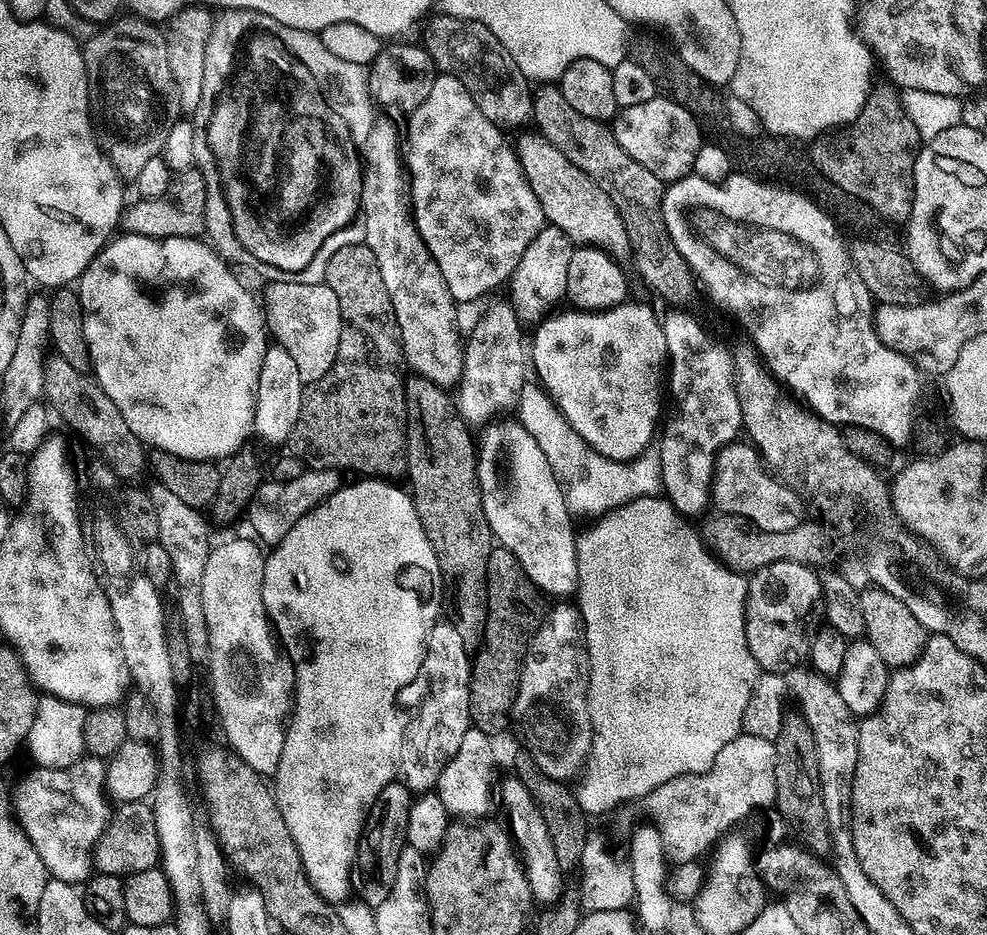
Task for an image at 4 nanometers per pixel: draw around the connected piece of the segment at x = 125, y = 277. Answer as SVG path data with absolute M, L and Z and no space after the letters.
M120 234L90 261L86 271L80 275L78 291L91 375L100 385L100 389L108 395L110 402L118 406L122 418L126 418L126 426L130 426L130 430L134 430L134 434L145 445L161 448L187 460L220 462L239 452L249 443L248 436L253 435L252 423L256 409L258 374L262 370L262 358L270 347L270 333L265 325L264 313L257 297L255 300L244 289L243 282L231 271L235 272L228 261L223 260L216 253L216 249L203 239L194 236L157 238L139 234Z

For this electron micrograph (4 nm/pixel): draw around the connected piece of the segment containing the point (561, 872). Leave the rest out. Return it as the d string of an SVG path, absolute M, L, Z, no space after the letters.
M512 774L501 788L499 785L498 800L499 803L501 800L508 807L506 824L515 845L522 853L522 863L524 871L528 873L528 885L532 891L533 901L537 905L540 903L555 906L566 892L564 889L566 872L565 869L558 866L558 857L550 838L550 832L546 828L545 819L539 813L539 806L536 805L535 798L531 796L523 782L515 774Z

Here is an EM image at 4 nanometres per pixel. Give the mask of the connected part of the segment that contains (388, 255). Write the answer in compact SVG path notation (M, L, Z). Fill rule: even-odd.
M373 119L371 128L363 133L361 196L359 207L364 214L363 243L374 250L374 258L378 258L378 270L382 270L382 282L386 282L386 290L390 294L392 309L396 315L396 327L400 329L400 345L404 347L404 358L407 367L415 375L430 378L440 388L452 390L459 385L462 366L464 365L464 345L462 333L456 321L457 301L450 294L450 286L446 286L446 278L442 278L442 270L438 270L438 262L426 250L426 242L416 229L412 219L412 197L410 180L406 175L406 164L402 159L402 132L396 129L392 120Z

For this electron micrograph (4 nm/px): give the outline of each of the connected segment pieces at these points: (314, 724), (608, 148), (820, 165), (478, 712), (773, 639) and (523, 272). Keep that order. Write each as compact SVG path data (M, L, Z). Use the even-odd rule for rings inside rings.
M384 478L363 479L357 484L346 484L337 488L336 492L327 496L317 508L311 508L305 516L298 518L286 538L282 538L282 542L267 553L262 574L262 602L266 606L266 614L272 622L283 651L292 662L292 669L296 672L294 707L286 724L284 749L274 771L274 793L309 882L327 902L344 900L351 888L353 891L356 854L360 850L362 833L369 823L368 811L371 810L372 803L376 804L381 799L383 788L397 779L400 747L406 731L406 716L396 709L396 695L407 686L408 680L421 675L426 654L426 638L437 619L432 599L435 596L437 599L442 588L438 558L430 546L430 538L426 538L426 530L422 530L422 522L418 518L411 495L405 489L403 492L398 485L392 484L396 482L389 482Z
M540 86L535 89L532 98L532 124L538 129L539 135L558 146L558 150L562 150L562 154L566 154L566 158L570 158L570 162L574 162L574 166L578 166L578 170L582 170L587 176L592 172L606 170L608 156L618 147L614 146L616 139L607 123L586 118L586 114L578 114L578 110L574 110L574 106L570 106L570 102L562 98L559 87L556 86Z
M873 87L868 94L868 101L862 110L848 124L837 126L819 136L810 144L812 164L817 172L828 180L838 182L842 190L854 194L865 205L868 204L884 220L893 220L903 225L912 217L912 175L916 165L916 155L922 147L922 139L914 123L904 112L904 101L897 89Z
M499 546L493 547L488 563L488 617L484 642L472 660L472 681L470 682L472 724L489 734L502 731L507 724L509 727L512 704L516 700L516 691L520 685L520 672L524 669L525 659L530 652L532 635L538 631L546 617L546 604L543 604L540 599L542 599L540 589L530 580L526 570L522 570L518 558L514 558L510 550Z
M782 560L751 573L744 603L744 629L757 669L788 674L800 659L808 656L810 640L806 632L804 636L804 619L820 599L820 578L809 565Z
M551 226L543 228L534 242L526 246L526 254L522 254L518 266L512 271L512 279L506 285L512 309L525 325L532 326L545 319L555 309L552 307L560 299L565 299L566 266L570 262L573 247L572 241L562 234L562 230Z

